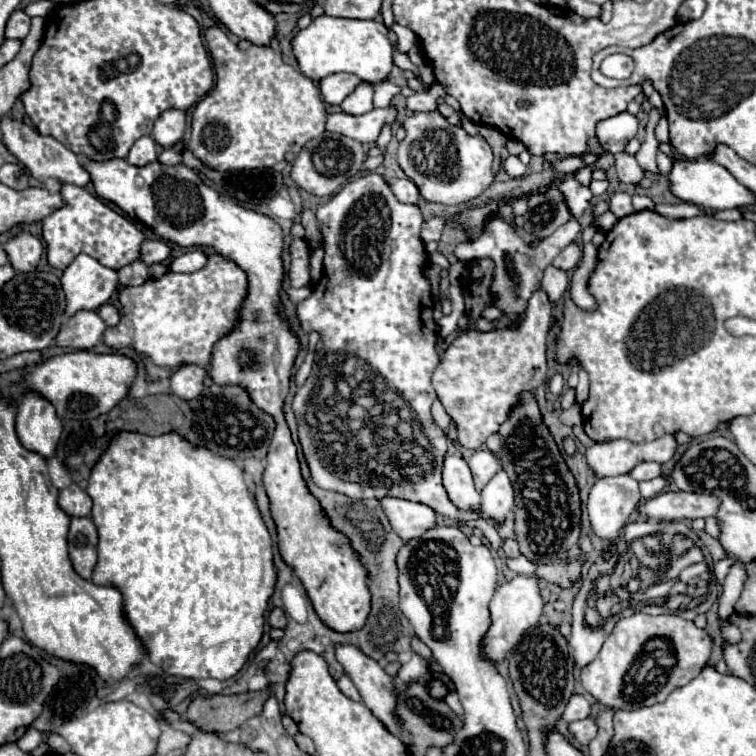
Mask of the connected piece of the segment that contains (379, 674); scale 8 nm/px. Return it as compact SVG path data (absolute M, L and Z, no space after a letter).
M336 645L336 659L360 691L364 705L388 727L388 731L398 733L398 719L394 715L396 693L392 677L384 667L356 645Z

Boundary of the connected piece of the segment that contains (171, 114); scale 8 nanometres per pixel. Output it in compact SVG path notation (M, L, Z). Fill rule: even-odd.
M168 109L156 119L154 129L152 129L152 137L162 147L174 147L182 139L184 129L186 129L184 111Z

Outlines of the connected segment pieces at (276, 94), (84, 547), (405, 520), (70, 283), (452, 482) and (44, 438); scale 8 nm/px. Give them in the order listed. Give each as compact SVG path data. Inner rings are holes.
M220 27L204 33L214 67L214 89L196 103L188 149L210 169L264 169L280 163L286 153L298 153L310 139L324 133L326 107L320 89L300 71L282 61L270 47L238 49Z
M74 517L68 533L68 549L74 571L84 579L90 579L92 569L96 565L96 545L98 545L98 533L92 519Z
M384 497L380 501L380 507L386 513L392 531L404 541L420 537L436 525L434 521L436 513L422 503L412 503L412 501L396 499L396 497Z
M78 255L62 275L66 317L78 311L96 311L118 287L118 273L100 265L90 255Z
M446 455L442 469L442 485L448 499L462 511L480 509L480 493L474 489L470 467L460 455Z
M28 393L18 403L16 435L20 443L44 459L50 459L58 447L62 423L50 401L36 393Z

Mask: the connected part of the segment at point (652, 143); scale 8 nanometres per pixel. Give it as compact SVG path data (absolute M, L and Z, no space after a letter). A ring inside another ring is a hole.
M652 107L650 111L650 117L648 117L648 125L646 125L646 139L640 147L640 151L636 153L636 161L638 165L644 169L644 171L652 171L652 173L660 173L658 171L658 165L656 165L656 153L658 153L658 139L654 135L654 129L660 121L660 113L656 107Z

